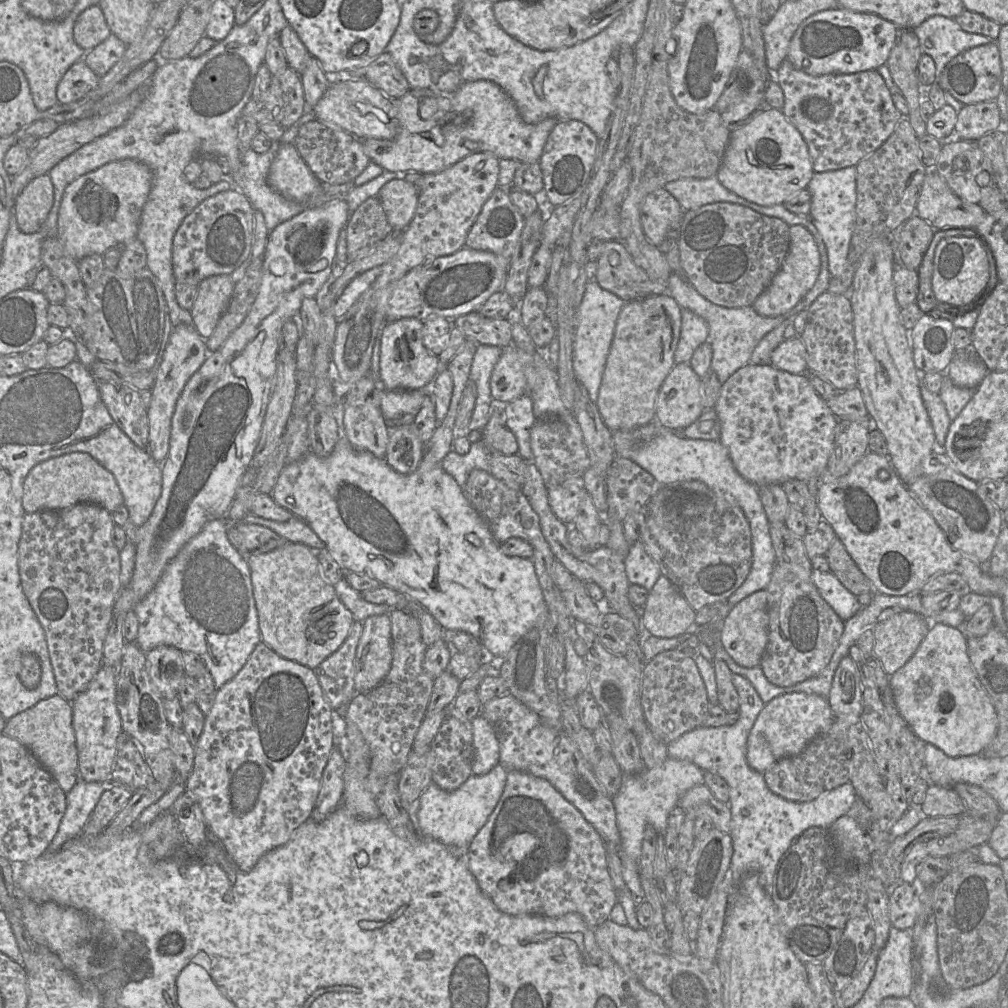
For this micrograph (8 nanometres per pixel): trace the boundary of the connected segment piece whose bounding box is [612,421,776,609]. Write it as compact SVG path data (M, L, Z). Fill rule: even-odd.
M656 421L628 430L617 430L612 432L612 435L616 456L638 464L654 477L658 485L679 485L689 480L702 481L711 493L722 496L729 502L735 502L741 508L751 530L752 565L744 582L725 601L730 609L752 593L767 588L776 563L770 522L763 508L759 489L737 472L728 450L719 440L687 438L679 432L662 427Z

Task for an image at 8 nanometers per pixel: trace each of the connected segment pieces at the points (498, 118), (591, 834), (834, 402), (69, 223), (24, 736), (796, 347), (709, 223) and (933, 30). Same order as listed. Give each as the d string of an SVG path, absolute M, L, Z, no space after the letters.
M487 80L466 82L452 94L437 95L437 112L431 115L431 119L423 119L419 114L421 97L433 93L430 89L410 89L401 98L392 99L399 114L399 133L394 140L363 139L364 152L371 161L385 171L418 172L423 175L439 173L465 157L480 152L490 152L499 159L512 159L520 164L535 163L539 161L549 134L558 122L555 118L547 118L537 124L525 123L510 97L497 84Z
M516 770L508 771L506 785L495 809L468 846L466 863L470 873L484 895L491 900L499 911L511 916L528 915L559 918L570 913L575 913L580 915L590 928L596 928L609 919L610 912L618 901L617 891L614 888L608 872L607 845L599 833L584 818L582 813L565 799L549 781L526 772Z
M858 385L839 391L834 397L827 400L826 404L838 419L871 422Z
M123 159L86 173L65 189L58 212L56 235L77 261L114 247L123 247L136 238L140 216L153 184L151 169L143 162Z
M59 693L7 720L2 734L26 746L68 794L79 779L78 753L73 729L72 703Z
M799 336L783 340L773 351L770 365L791 374L807 374L807 351Z
M717 202L685 211L678 246L684 278L708 301L726 308L752 306L780 270L790 247L790 226L740 204Z
M934 15L915 27L924 54L930 55L936 65L936 82L945 66L960 53L993 40L989 36L969 33L961 28L955 18Z

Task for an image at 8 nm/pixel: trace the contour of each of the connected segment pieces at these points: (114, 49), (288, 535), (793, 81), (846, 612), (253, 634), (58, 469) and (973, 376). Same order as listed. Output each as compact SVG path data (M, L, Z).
M111 33L104 42L86 51L83 61L102 78L121 60L126 50L127 45Z
M248 514L242 521L270 528L287 541L304 544L314 551L319 551L325 548L323 541L315 534L310 526L295 515L288 521L277 522L254 514Z
M785 59L781 66L771 73L771 80L776 81L783 90L784 105L781 111L806 141L815 172L855 167L889 138L899 120L904 117L895 107L891 93L877 70L851 74L810 75L796 69Z
M813 569L811 580L821 597L843 621L847 621L863 607L857 596L851 593L831 571L821 572Z
M227 518L209 521L169 562L154 588L138 602L133 609L139 623L135 643L142 651L148 652L157 646L172 646L181 651L191 651L196 653L202 658L206 670L210 672L217 690L231 680L242 669L257 644L262 641L248 560L247 557L238 552L231 544L227 535L227 529Z
M72 452L43 461L30 470L24 481L22 505L26 513L63 510L80 502L98 504L109 512L123 504L113 474L88 453Z
M968 350L955 354L947 368L946 375L956 386L975 390L988 372L981 360Z

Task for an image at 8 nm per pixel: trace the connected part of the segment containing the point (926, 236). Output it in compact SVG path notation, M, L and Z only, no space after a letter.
M918 215L909 218L897 232L893 241L896 266L917 270L936 229Z

